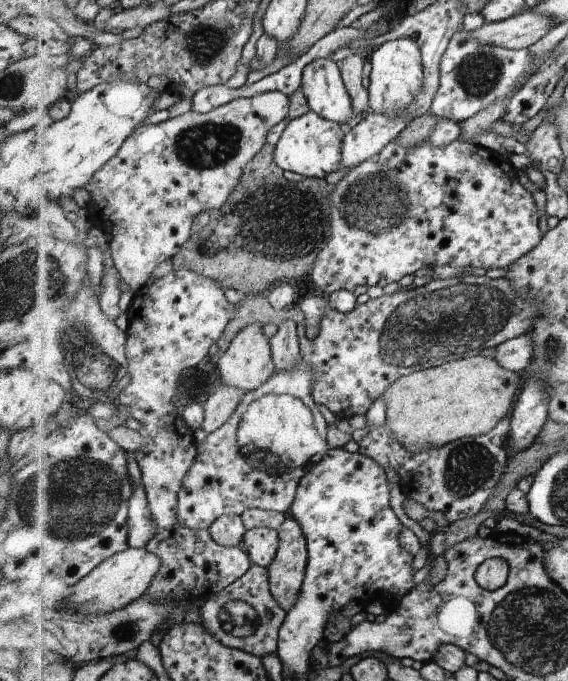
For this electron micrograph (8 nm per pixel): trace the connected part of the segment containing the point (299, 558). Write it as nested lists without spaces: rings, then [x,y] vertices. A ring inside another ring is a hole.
[[[287,519],[279,530],[280,549],[268,568],[273,598],[289,612],[300,599],[309,562],[308,539],[302,523]]]

